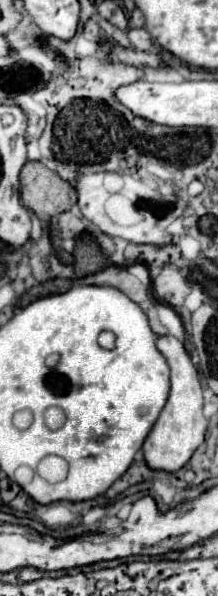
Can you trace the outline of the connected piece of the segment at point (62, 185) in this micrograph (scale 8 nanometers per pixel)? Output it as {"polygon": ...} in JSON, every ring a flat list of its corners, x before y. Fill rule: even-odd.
{"polygon":[[27,162,21,170,19,182,19,196,23,206,43,222,49,222,55,214,71,210,71,206,77,202,73,186,41,162]]}

